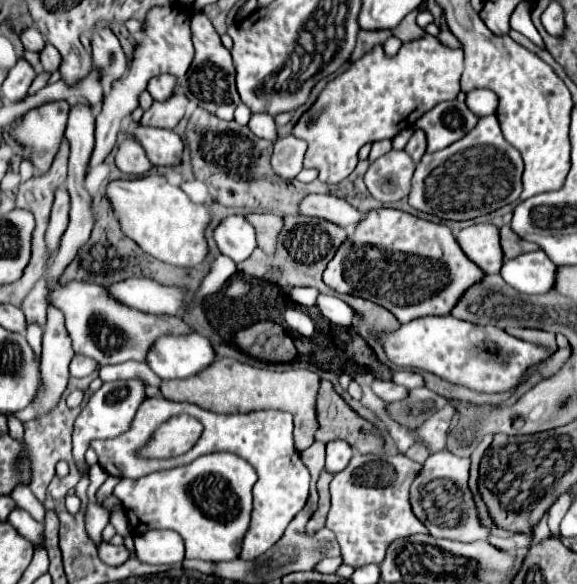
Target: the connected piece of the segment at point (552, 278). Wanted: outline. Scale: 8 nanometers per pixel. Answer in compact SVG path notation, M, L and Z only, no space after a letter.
M536 250L506 260L500 274L522 294L546 294L556 284L558 266L542 250Z

